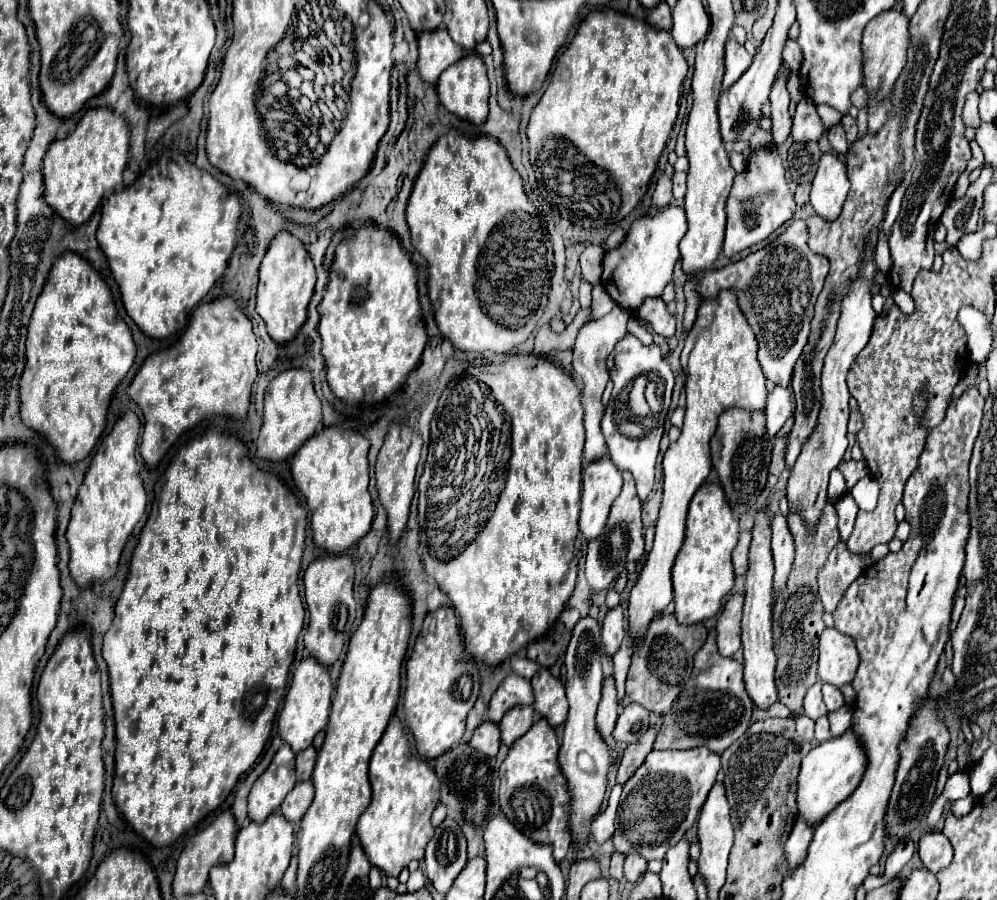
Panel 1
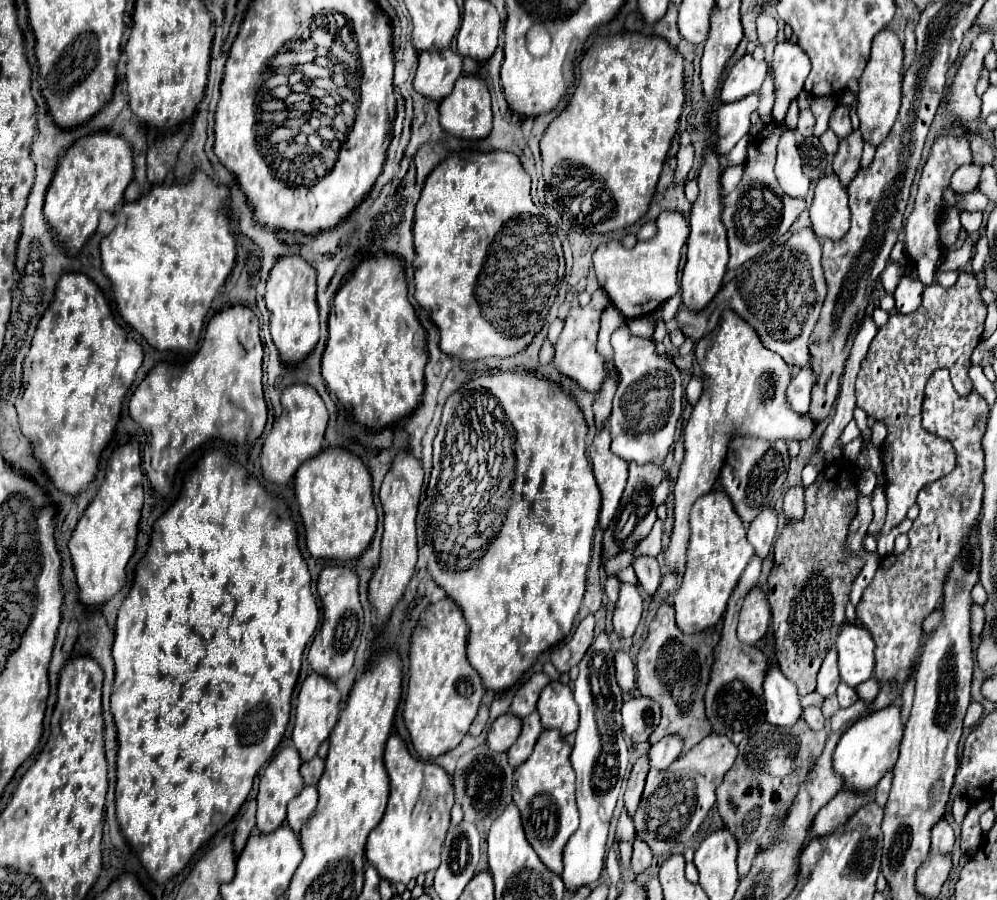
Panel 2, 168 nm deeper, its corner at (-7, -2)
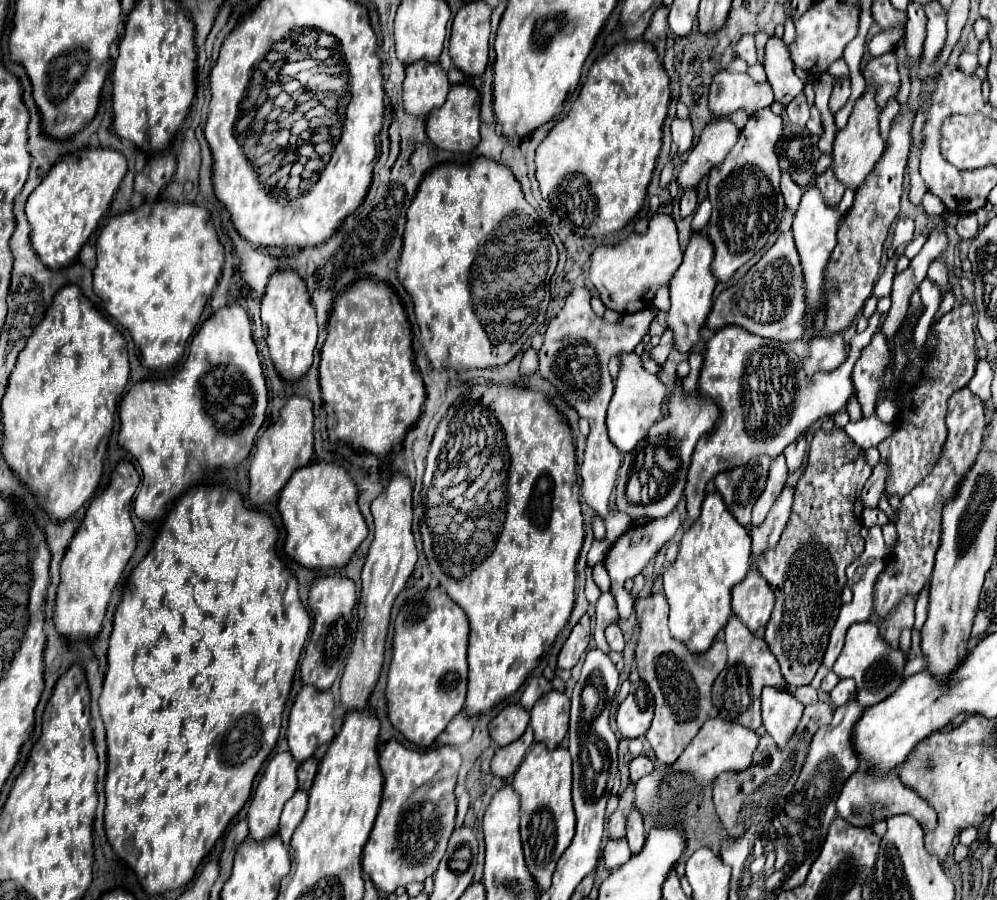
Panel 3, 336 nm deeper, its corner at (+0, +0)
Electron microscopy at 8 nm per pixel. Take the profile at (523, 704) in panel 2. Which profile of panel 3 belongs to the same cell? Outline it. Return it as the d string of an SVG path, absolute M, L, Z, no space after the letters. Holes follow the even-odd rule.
M532 677L530 683L526 685L524 693L522 693L522 699L520 699L522 707L524 707L526 711L530 711L532 705L538 701L538 697L540 697L540 695L546 695L550 689L552 689L552 683L550 683L546 677Z

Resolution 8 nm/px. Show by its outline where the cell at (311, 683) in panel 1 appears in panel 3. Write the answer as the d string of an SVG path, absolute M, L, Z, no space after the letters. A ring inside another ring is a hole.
M304 685L302 691L298 693L292 709L290 709L290 719L288 719L288 745L290 745L290 753L298 763L304 763L306 759L310 759L314 755L314 751L318 749L318 745L322 743L330 743L334 739L334 697L330 691L318 691L310 685Z

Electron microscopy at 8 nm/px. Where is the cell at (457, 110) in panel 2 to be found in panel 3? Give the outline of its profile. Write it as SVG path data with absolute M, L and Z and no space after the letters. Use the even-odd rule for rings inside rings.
M468 83L452 85L446 103L426 117L426 133L430 141L436 147L452 153L470 153L480 143L478 129L480 129L480 93Z

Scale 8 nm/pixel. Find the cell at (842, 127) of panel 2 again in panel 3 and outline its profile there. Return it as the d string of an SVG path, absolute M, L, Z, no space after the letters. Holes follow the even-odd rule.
M838 77L830 95L830 111L836 113L838 109L842 109L848 97L850 97L850 77Z

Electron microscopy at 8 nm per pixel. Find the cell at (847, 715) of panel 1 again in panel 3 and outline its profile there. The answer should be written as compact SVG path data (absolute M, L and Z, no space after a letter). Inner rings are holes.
M912 631L912 643L910 651L906 651L906 664L904 667L903 679L908 678L922 671L926 666L926 660L920 647L921 631Z

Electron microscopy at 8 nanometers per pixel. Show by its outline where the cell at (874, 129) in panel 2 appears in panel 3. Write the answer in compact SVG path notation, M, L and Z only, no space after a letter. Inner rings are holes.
M868 91L864 93L856 105L854 105L854 111L848 119L848 125L836 135L836 141L834 141L834 151L832 151L832 171L836 175L836 179L846 185L848 189L858 189L868 173L874 169L876 161L880 159L882 151L884 151L884 141L880 137L880 129L878 129L878 107L874 103L874 91Z

